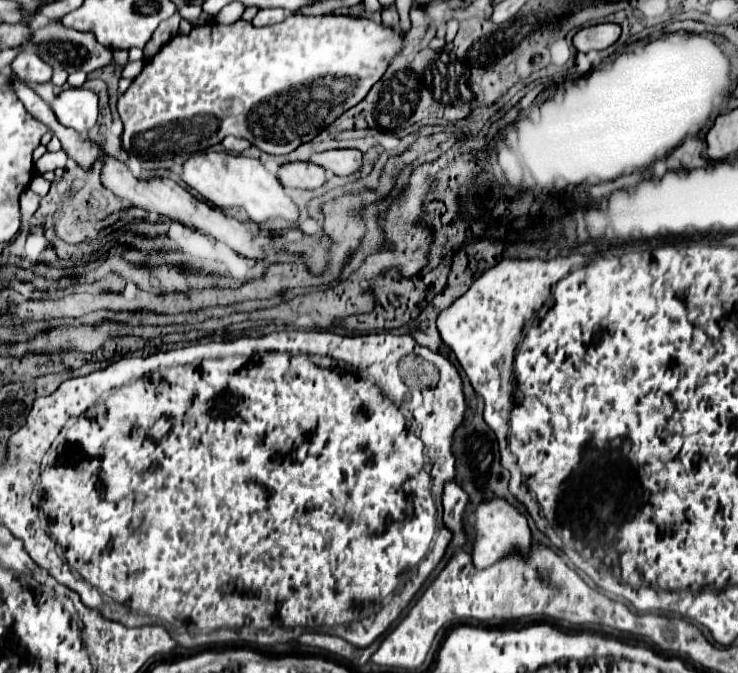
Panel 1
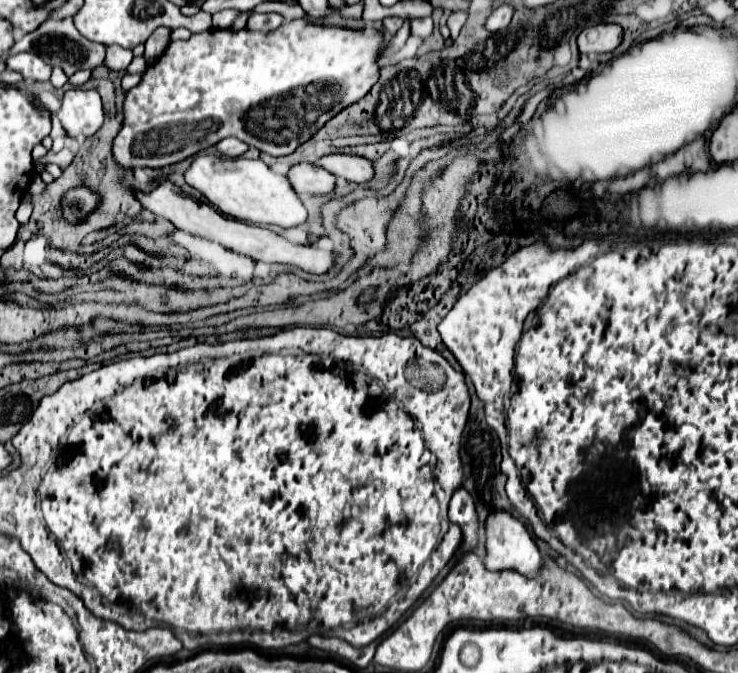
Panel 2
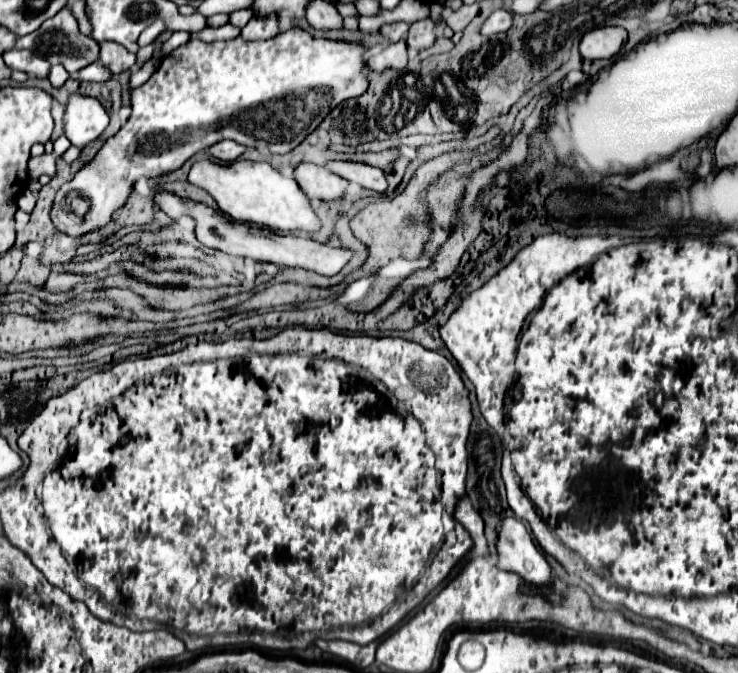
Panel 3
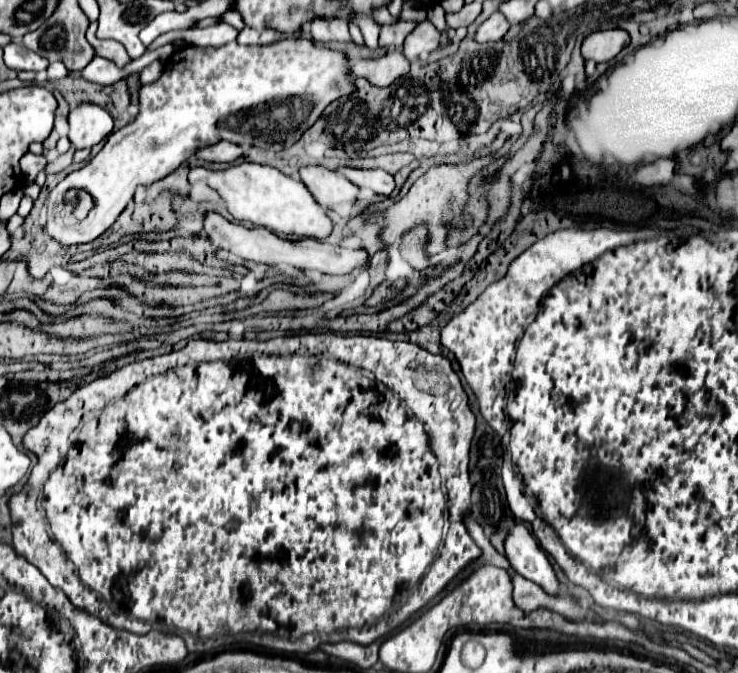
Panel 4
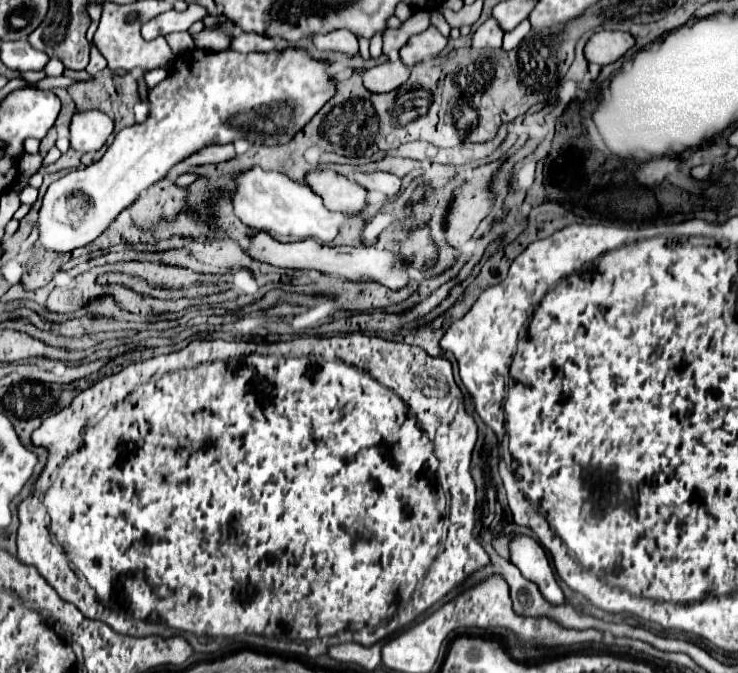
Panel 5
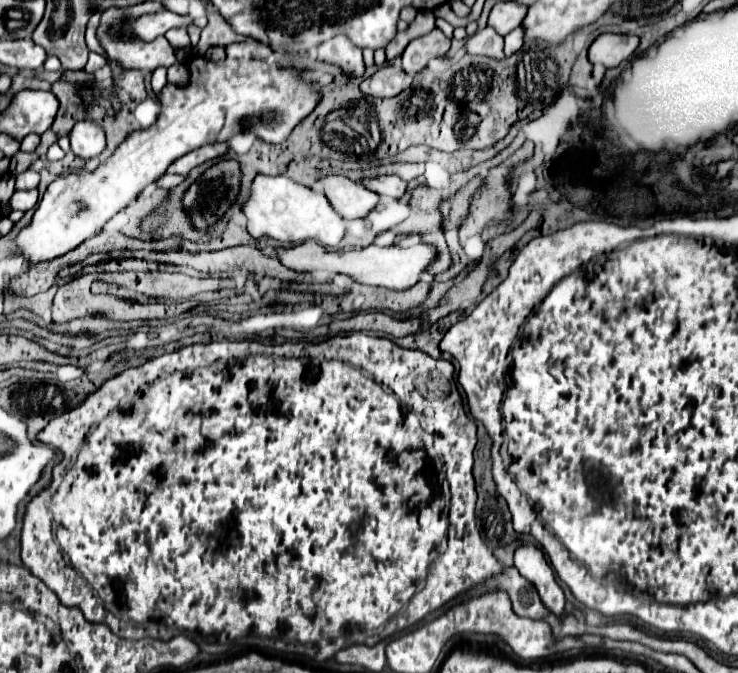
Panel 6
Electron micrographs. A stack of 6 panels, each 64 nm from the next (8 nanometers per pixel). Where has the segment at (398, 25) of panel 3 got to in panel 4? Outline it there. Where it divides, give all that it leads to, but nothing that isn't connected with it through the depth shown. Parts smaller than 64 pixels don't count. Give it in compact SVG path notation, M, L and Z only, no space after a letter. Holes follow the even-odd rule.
M396 22L390 26L382 26L380 30L380 46L384 48L400 48L404 38L412 32L416 22Z

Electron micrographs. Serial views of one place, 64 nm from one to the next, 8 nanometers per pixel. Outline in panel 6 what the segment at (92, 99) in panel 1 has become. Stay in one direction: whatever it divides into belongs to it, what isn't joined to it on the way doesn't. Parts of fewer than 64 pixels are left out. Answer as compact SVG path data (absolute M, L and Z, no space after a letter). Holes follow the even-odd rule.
M84 118L84 120L76 122L72 132L70 132L70 146L72 146L72 152L82 156L84 160L92 158L92 156L98 156L106 148L104 128L98 126L90 118Z

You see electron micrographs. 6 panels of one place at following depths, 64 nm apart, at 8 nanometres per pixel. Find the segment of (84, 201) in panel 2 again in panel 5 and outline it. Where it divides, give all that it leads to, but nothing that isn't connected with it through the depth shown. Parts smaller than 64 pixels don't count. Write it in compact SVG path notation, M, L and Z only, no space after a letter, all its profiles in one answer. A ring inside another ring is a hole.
M194 48L190 52L182 52L172 62L168 76L158 86L148 88L148 104L150 104L148 118L140 124L120 130L114 142L106 148L106 154L100 160L92 162L92 166L70 170L64 178L50 184L38 218L38 228L40 228L38 242L52 252L70 252L74 248L86 246L92 240L96 240L112 224L112 220L126 206L130 206L146 188L162 180L172 166L192 156L200 148L208 144L234 142L240 138L264 146L288 144L334 94L336 94L336 82L330 76L330 62L312 58L304 48L286 48L282 52L248 52L248 54L236 52L232 48L220 52ZM74 192L86 196L90 204L82 218L78 218L78 214L70 214L70 208L66 204L66 198Z

